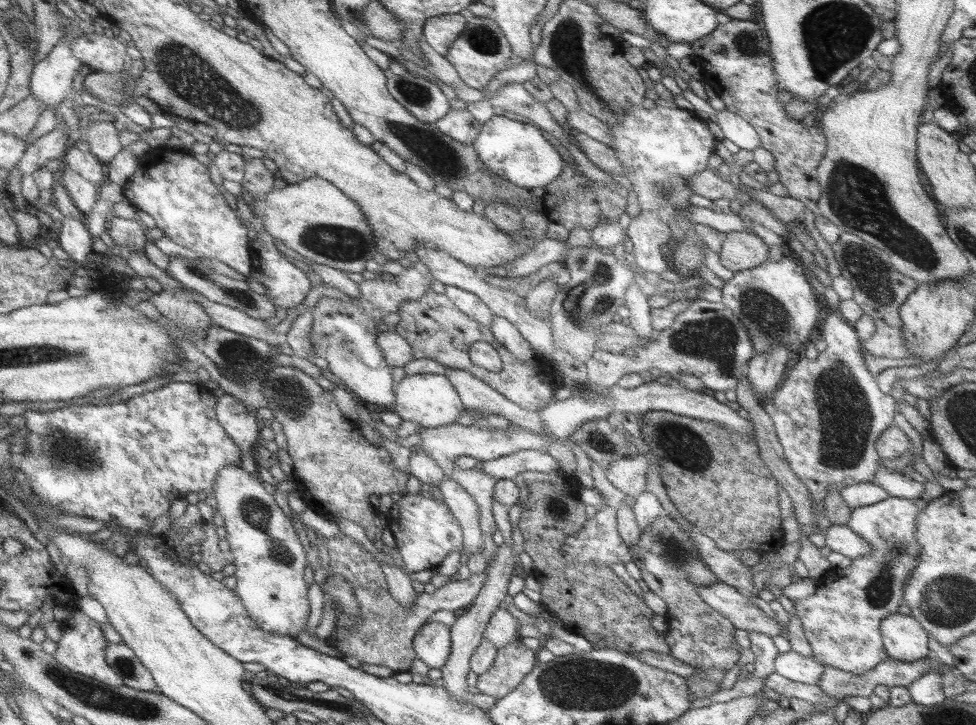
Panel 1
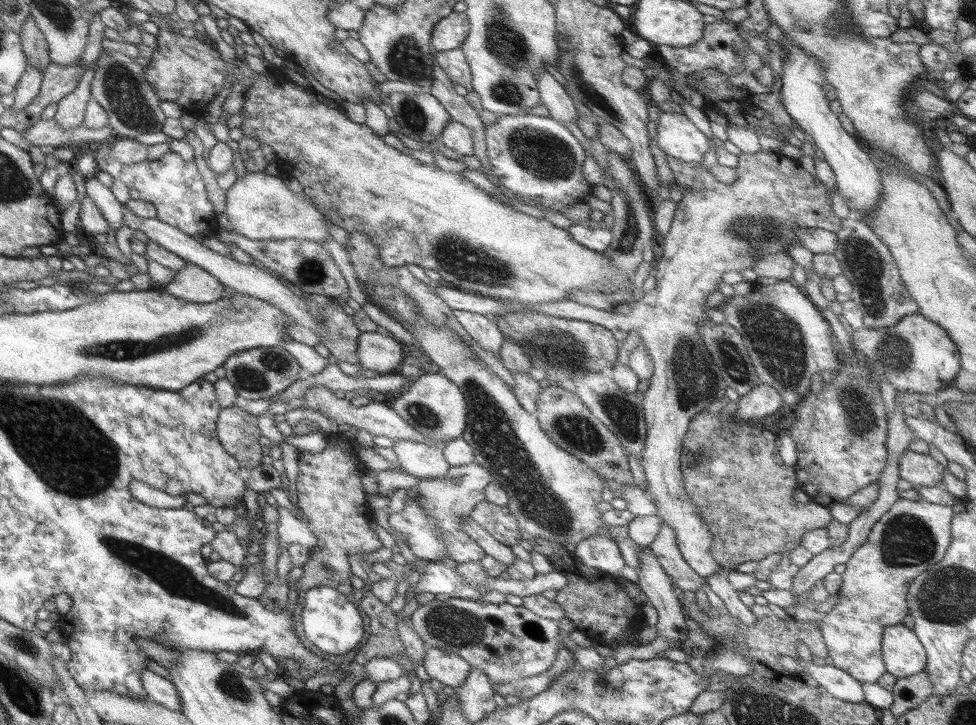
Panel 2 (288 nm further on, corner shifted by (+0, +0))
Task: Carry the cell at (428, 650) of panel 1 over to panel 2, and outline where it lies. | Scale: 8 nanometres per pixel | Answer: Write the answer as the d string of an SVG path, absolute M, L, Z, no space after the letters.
M427 646L421 666L427 670L427 676L431 680L437 680L451 690L461 688L463 678L467 678L467 674L471 672L471 666L459 654L451 654L433 646Z

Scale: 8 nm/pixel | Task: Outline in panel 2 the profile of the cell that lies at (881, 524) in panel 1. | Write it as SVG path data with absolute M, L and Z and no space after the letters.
M897 500L871 528L863 546L859 546L849 560L845 562L845 570L841 574L841 586L837 592L837 606L821 616L819 634L821 642L825 644L827 658L831 666L847 672L855 682L863 684L877 684L877 680L887 674L883 656L881 656L881 634L885 626L901 626L907 612L907 588L919 576L925 574L933 564L937 564L949 546L951 540L951 506L945 504L931 504L923 500Z

